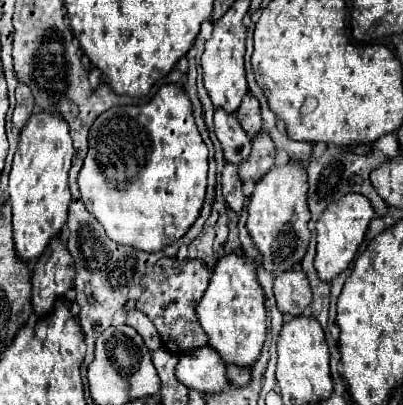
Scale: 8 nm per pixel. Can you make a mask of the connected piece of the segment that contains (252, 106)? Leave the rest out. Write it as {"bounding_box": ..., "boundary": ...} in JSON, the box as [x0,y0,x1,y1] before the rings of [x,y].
{"bounding_box":[237,95,261,139],"boundary":[[[249,95],[247,99],[243,99],[243,107],[239,107],[237,111],[237,119],[241,123],[241,127],[245,129],[245,133],[253,139],[259,131],[261,131],[261,113],[259,113],[259,101]]]}

